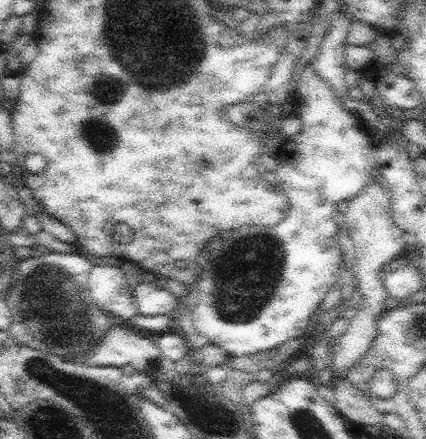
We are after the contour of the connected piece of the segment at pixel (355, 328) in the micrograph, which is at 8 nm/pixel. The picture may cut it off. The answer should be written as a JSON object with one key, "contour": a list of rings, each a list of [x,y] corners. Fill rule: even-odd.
{"contour":[[[374,182],[370,186],[364,188],[364,192],[360,192],[356,198],[350,201],[349,209],[346,211],[343,222],[348,231],[349,236],[353,240],[355,246],[356,264],[354,270],[358,279],[357,290],[362,294],[362,301],[355,310],[355,315],[351,319],[350,325],[336,343],[330,348],[330,354],[333,355],[333,364],[331,371],[333,372],[332,382],[330,385],[322,385],[318,383],[319,394],[332,404],[335,404],[335,380],[344,378],[347,370],[355,367],[359,360],[369,351],[372,342],[375,342],[378,336],[378,321],[380,315],[388,310],[384,307],[384,300],[390,297],[389,290],[383,281],[383,273],[387,269],[387,265],[393,259],[398,259],[409,247],[404,242],[405,230],[394,222],[391,215],[390,194],[386,183]]]}

